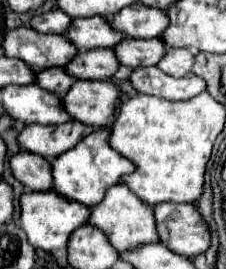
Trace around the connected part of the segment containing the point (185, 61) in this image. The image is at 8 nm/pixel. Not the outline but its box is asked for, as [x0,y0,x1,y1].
[158,49,194,77]

